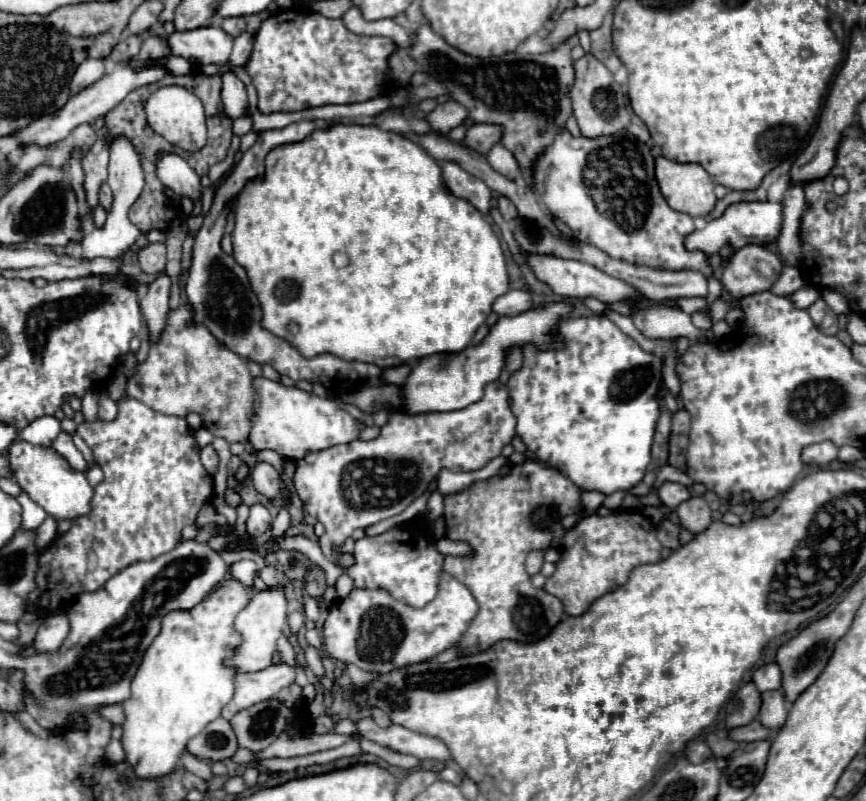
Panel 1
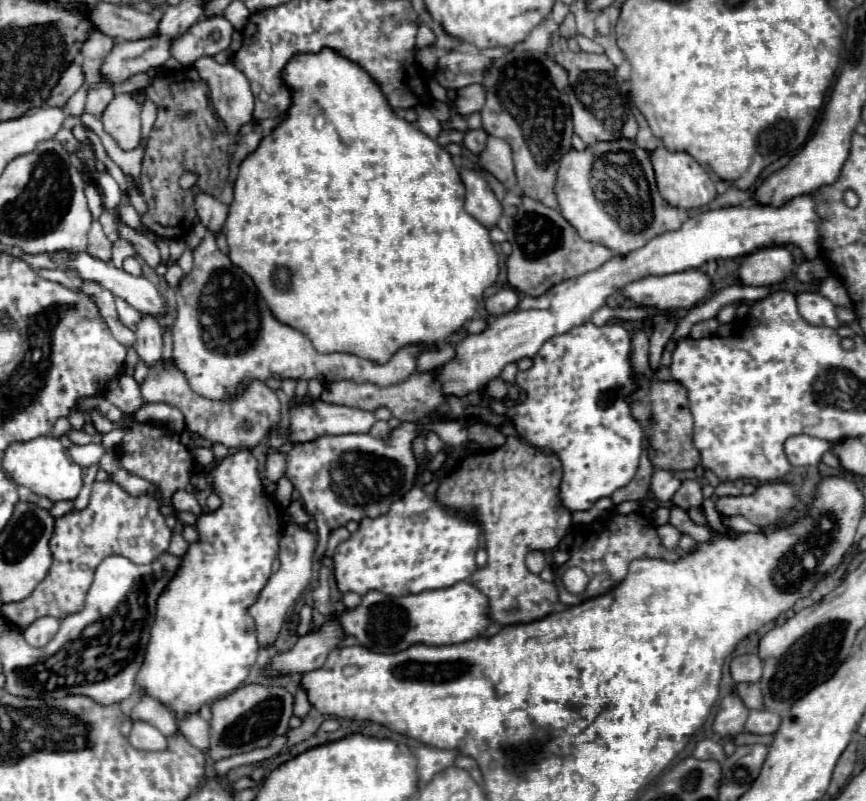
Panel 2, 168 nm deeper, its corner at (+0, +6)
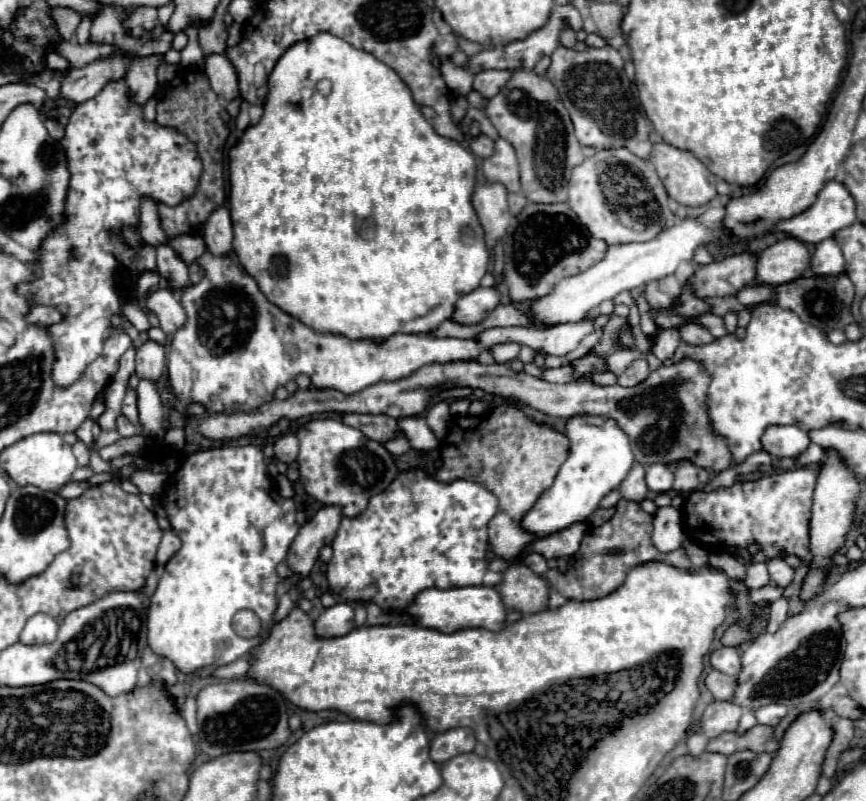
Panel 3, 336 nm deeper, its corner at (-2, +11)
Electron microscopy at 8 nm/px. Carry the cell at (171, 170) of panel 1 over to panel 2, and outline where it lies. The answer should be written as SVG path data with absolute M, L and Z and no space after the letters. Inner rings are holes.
M199 193L195 197L195 207L197 207L197 215L199 215L199 221L213 233L213 235L219 235L223 231L223 225L225 225L225 217L229 213L229 207L223 205L221 201L213 199L211 195L205 195L205 193Z

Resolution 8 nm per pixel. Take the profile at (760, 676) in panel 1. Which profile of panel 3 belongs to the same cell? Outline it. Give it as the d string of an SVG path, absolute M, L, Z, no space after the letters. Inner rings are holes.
M727 646L727 648L711 652L711 664L719 672L735 676L741 672L741 656L743 656L743 652L739 648Z

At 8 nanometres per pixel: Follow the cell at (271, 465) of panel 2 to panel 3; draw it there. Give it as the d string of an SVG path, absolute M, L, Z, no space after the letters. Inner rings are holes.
M285 434L275 442L275 458L279 462L291 464L297 460L297 454L299 454L299 440L295 434Z

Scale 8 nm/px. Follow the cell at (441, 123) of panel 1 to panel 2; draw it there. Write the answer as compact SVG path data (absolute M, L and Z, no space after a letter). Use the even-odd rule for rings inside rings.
M467 85L459 89L459 97L455 99L455 111L463 117L469 117L475 111L481 111L485 103L485 87L483 85Z

